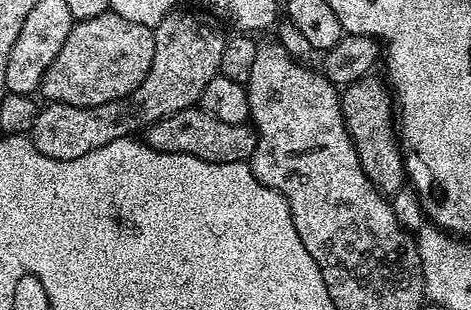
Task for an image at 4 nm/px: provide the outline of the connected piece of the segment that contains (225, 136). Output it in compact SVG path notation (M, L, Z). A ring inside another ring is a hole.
M200 106L179 110L159 122L150 124L143 133L147 146L167 154L191 154L203 158L203 162L226 164L227 162L247 162L253 157L257 145L257 133L248 123L232 124L211 118Z

